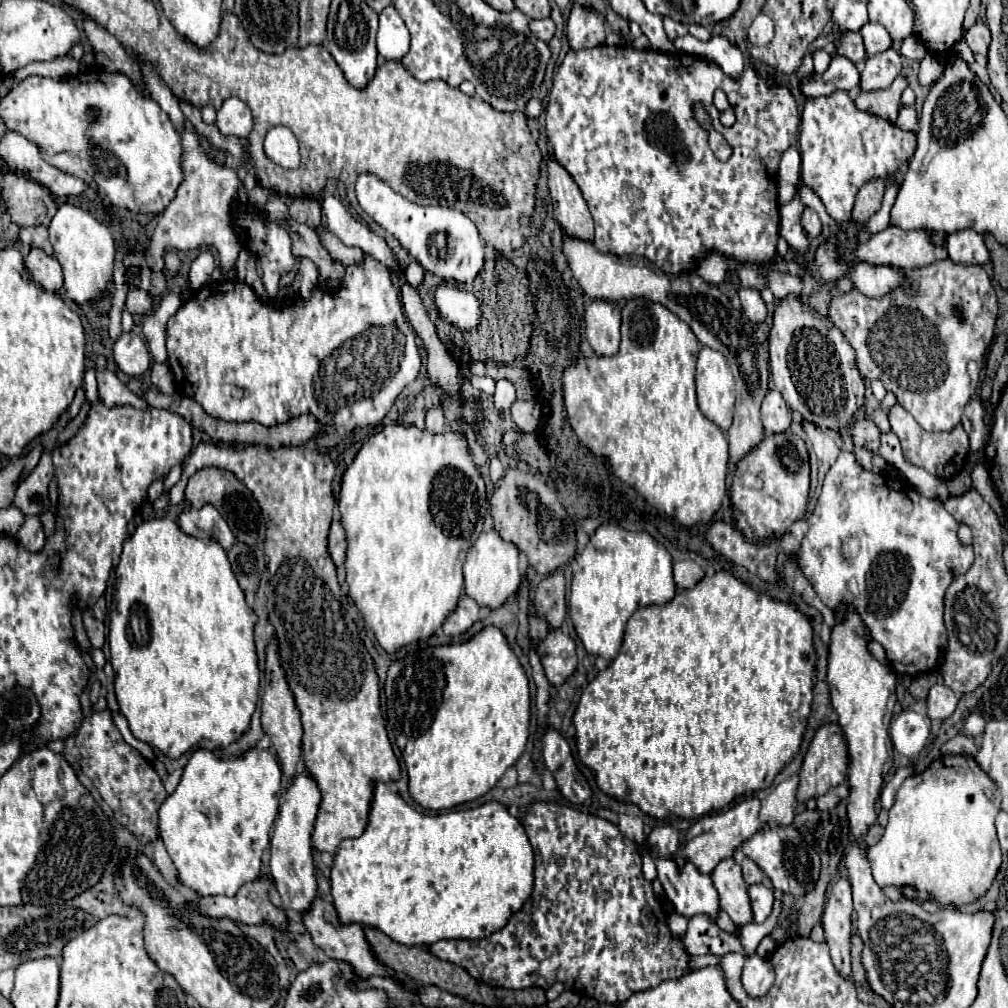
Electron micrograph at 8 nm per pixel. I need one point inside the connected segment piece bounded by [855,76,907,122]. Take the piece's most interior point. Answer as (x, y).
(884, 103)

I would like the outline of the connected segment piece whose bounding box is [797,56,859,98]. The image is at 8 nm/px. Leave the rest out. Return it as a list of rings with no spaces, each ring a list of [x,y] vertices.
[[[833,56],[829,68],[823,74],[809,74],[799,82],[799,94],[805,98],[819,98],[829,96],[837,90],[851,90],[859,84],[859,72],[843,56]]]

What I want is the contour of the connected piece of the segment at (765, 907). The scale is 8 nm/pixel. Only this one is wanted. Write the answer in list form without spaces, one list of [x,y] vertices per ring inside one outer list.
[[[753,884],[749,886],[749,898],[753,906],[753,922],[765,922],[773,908],[773,890],[763,884]]]

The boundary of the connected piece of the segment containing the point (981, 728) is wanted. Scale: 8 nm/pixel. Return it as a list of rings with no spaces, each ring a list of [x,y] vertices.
[[[971,714],[969,718],[967,718],[967,722],[965,722],[965,734],[967,736],[981,736],[983,732],[985,732],[985,726],[987,726],[987,722],[985,722],[985,718],[983,716],[979,716],[979,714]]]

